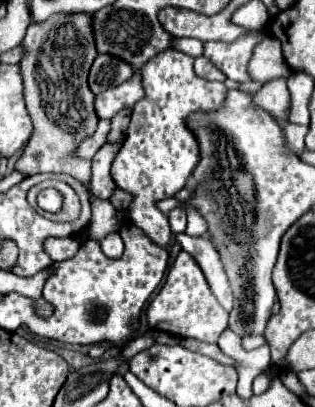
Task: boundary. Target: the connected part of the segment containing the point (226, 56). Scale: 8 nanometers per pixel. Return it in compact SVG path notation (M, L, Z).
M249 32L245 34L245 38L239 38L239 46L235 46L235 42L205 42L203 56L207 56L219 70L223 70L227 78L245 82L251 78L247 74L249 54L253 52L255 42L259 42L259 38L263 36L265 32Z

